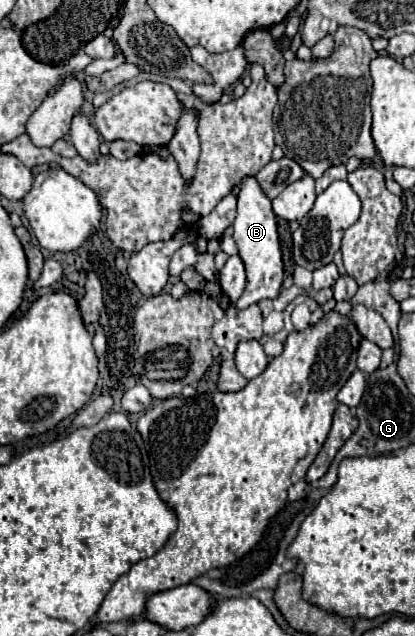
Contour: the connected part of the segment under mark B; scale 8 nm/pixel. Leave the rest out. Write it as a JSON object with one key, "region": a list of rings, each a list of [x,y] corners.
{"region":[[[245,177],[241,183],[239,195],[237,195],[237,217],[235,217],[233,229],[235,229],[233,239],[237,243],[239,257],[243,259],[243,265],[247,271],[247,287],[237,301],[237,309],[247,309],[249,305],[259,303],[261,299],[275,299],[281,291],[285,277],[281,245],[279,245],[277,221],[271,209],[271,201],[261,193],[261,187],[257,185],[255,177]]]}

